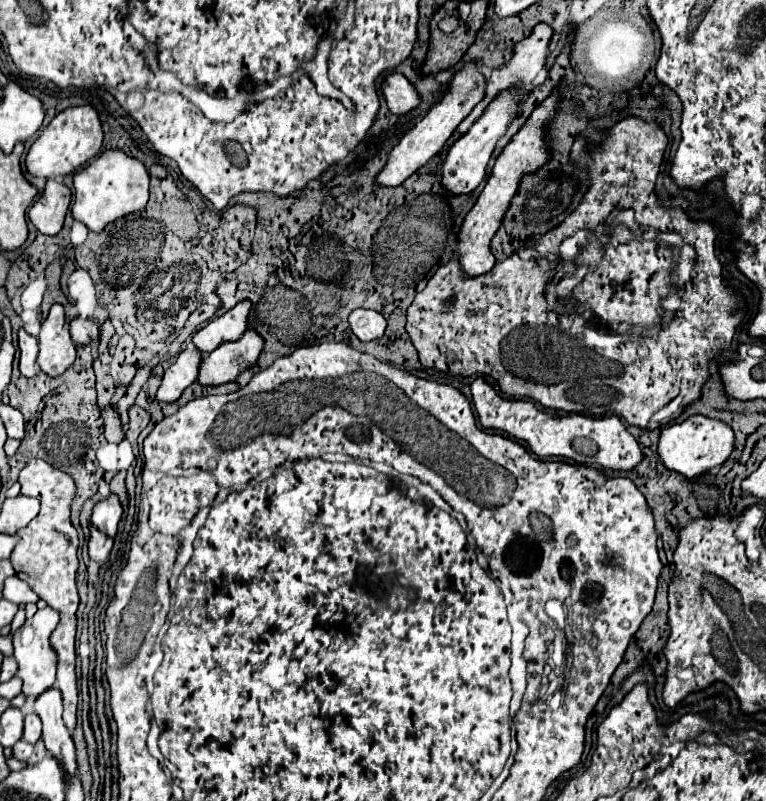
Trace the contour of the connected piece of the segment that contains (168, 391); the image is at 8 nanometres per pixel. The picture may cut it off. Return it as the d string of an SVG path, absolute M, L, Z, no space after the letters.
M191 344L177 356L177 360L163 372L161 384L157 388L159 402L175 402L183 390L197 380L201 354Z

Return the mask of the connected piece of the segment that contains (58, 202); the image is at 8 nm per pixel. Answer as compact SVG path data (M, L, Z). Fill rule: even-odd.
M49 180L41 198L29 208L29 220L41 234L55 236L63 228L69 204L71 204L71 190L65 184Z

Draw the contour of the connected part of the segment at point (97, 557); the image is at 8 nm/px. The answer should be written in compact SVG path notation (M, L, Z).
M89 522L89 558L93 558L99 564L105 564L109 558L109 552L113 548L113 540L109 536L103 536L103 532L99 532L93 522Z

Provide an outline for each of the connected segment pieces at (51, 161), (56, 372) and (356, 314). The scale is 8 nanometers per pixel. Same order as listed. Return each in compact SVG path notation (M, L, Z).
M93 106L65 108L49 122L49 126L41 132L41 136L31 144L25 158L25 166L27 172L33 176L43 176L43 178L67 176L77 168L85 166L85 162L89 162L93 156L97 156L101 144L103 144L103 130L95 108Z
M53 304L47 320L41 324L37 366L49 376L61 376L75 362L75 344L67 330L65 310L61 304Z
M357 308L349 314L349 328L361 342L379 340L385 334L387 322L385 318L375 310L363 310Z

